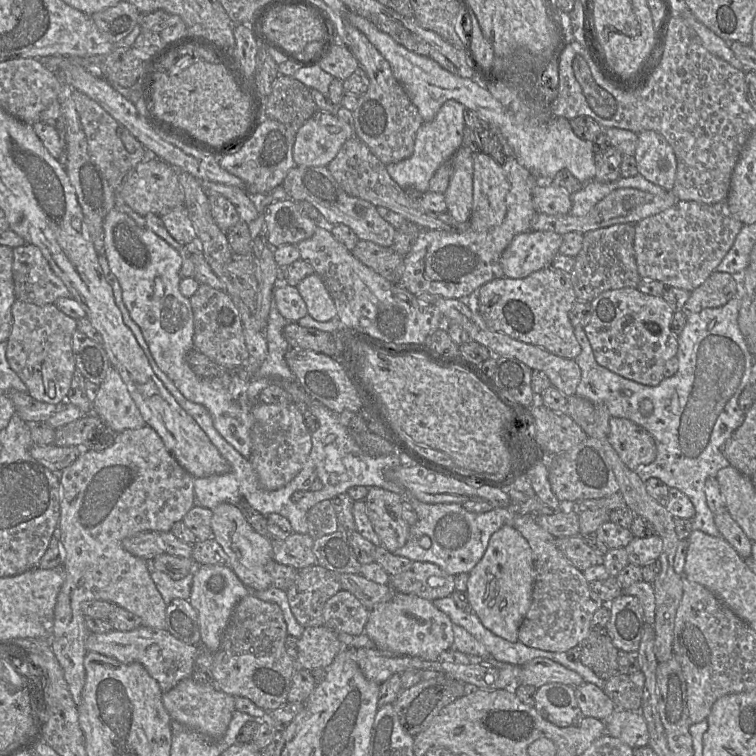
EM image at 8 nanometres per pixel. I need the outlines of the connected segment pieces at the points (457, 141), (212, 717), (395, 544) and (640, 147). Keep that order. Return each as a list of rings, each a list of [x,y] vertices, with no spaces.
[[[447,100],[439,109],[435,118],[423,122],[416,133],[413,154],[400,162],[386,165],[391,178],[402,188],[413,188],[419,193],[429,191],[429,182],[438,168],[452,159],[455,152],[463,145],[465,106],[460,102]]]
[[[192,677],[181,680],[171,690],[164,692],[162,701],[172,720],[213,740],[220,740],[225,735],[236,710],[234,696]]]
[[[373,486],[369,487],[364,502],[367,516],[380,539],[380,546],[391,553],[403,547],[409,536],[410,525],[401,516],[402,497]]]
[[[654,130],[640,132],[634,157],[638,173],[645,179],[667,191],[673,189],[677,159],[664,136]]]

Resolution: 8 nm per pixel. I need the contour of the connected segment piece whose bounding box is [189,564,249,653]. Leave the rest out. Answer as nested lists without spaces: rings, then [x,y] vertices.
[[[197,565],[192,574],[189,602],[198,613],[201,645],[214,653],[220,646],[222,634],[236,604],[249,595],[249,589],[229,566]]]

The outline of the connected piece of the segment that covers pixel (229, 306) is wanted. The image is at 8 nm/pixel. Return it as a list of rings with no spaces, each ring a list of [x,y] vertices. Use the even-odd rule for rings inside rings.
[[[200,284],[189,298],[194,316],[194,348],[216,364],[235,372],[249,359],[239,310],[224,291]]]

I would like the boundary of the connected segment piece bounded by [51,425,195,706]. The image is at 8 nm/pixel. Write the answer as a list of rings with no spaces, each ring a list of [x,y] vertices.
[[[144,426],[124,430],[115,442],[103,451],[88,450],[59,473],[61,485],[60,517],[58,527],[63,550],[65,581],[59,591],[52,620],[51,648],[64,672],[64,678],[76,706],[82,700],[86,673],[84,657],[88,635],[82,603],[91,600],[108,601],[122,607],[142,620],[142,626],[166,628],[166,607],[150,576],[150,563],[122,547],[126,537],[142,532],[170,532],[174,523],[182,521],[195,504],[194,478],[177,462],[165,447],[157,432]]]

